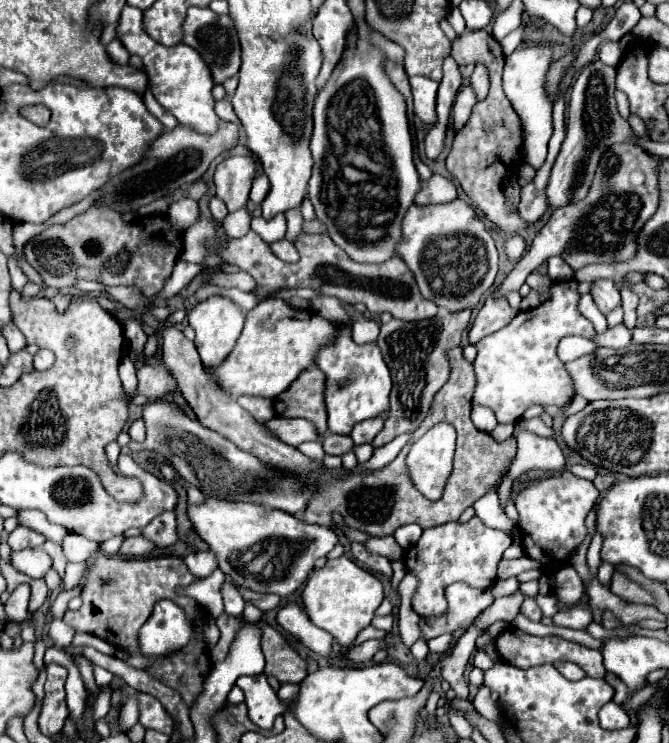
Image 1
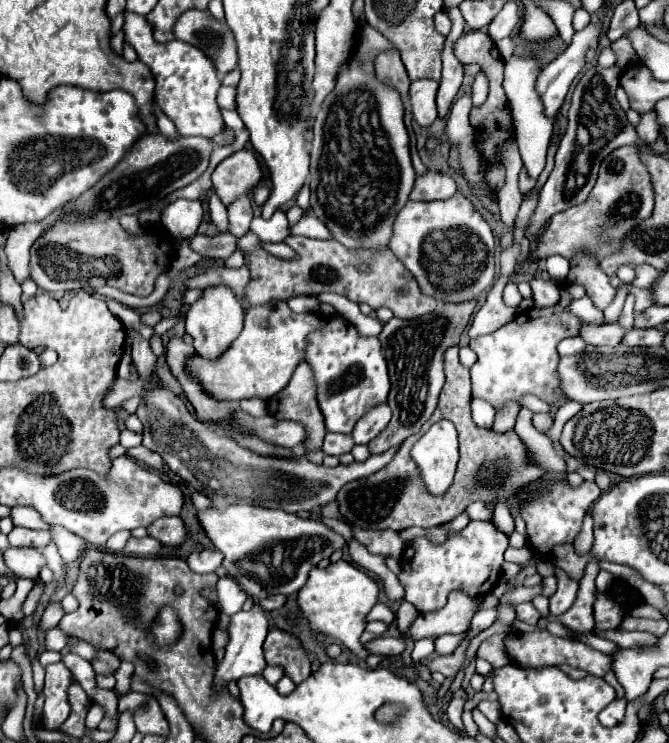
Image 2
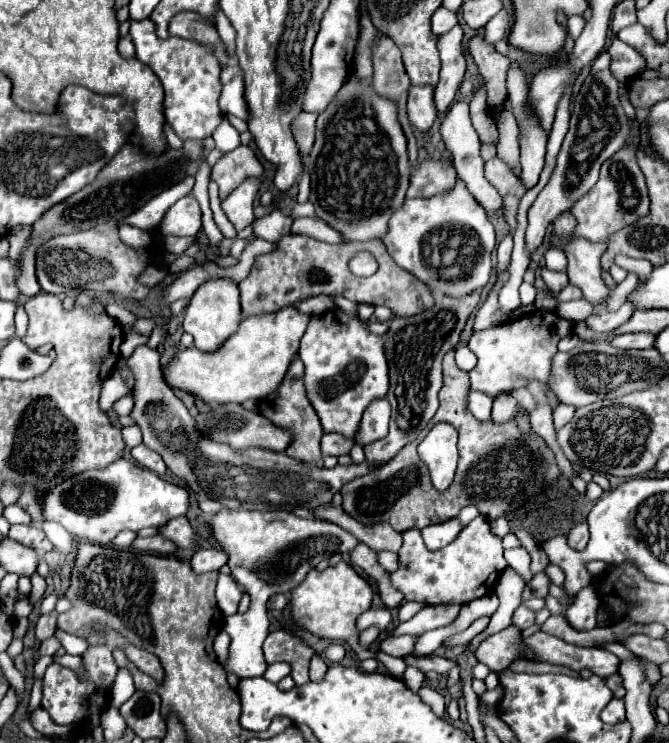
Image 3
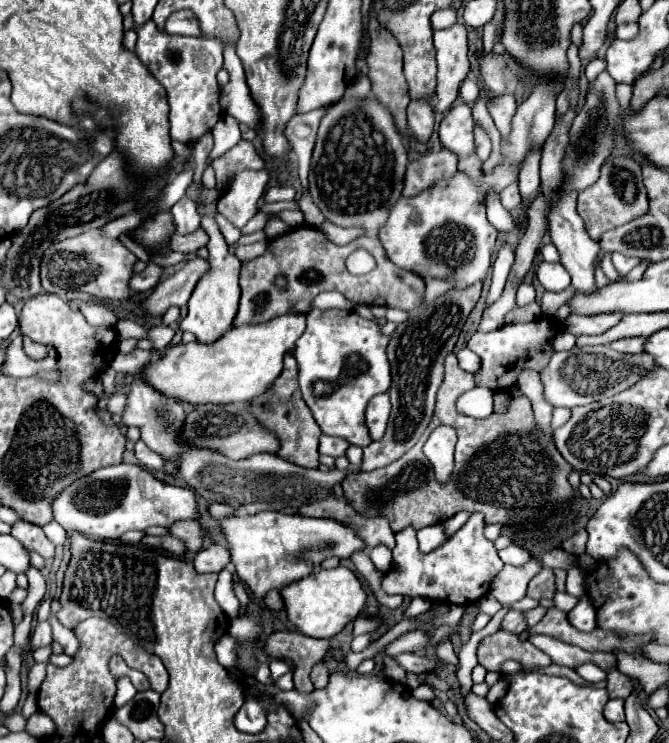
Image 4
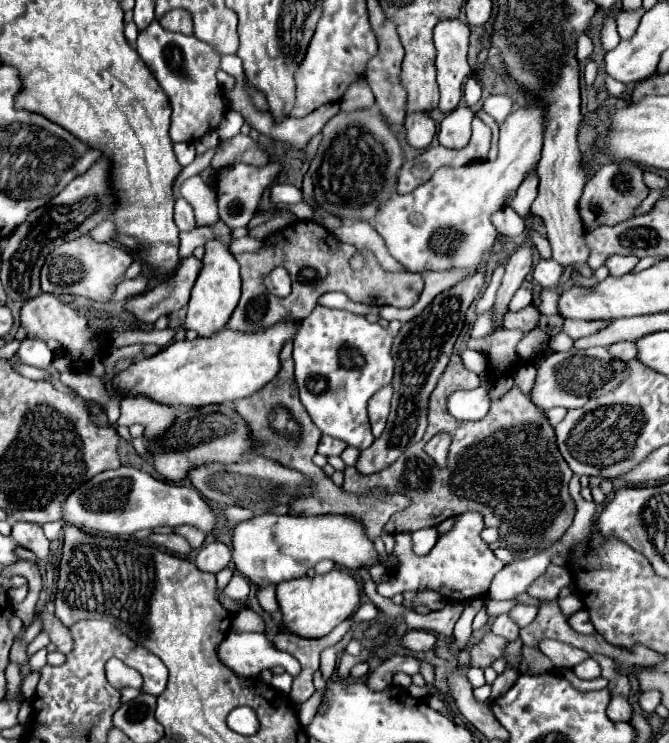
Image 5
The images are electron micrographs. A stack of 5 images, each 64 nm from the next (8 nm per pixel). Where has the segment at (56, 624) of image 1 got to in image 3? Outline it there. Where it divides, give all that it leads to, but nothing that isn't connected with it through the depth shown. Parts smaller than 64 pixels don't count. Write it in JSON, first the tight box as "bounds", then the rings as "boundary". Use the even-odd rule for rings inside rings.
{"bounds":[38,636,60,656],"boundary":[[[50,636],[50,638],[46,638],[46,640],[40,644],[40,648],[38,648],[38,654],[40,654],[40,656],[42,656],[42,654],[54,656],[58,648],[60,648],[60,640],[58,640],[56,636]]]}

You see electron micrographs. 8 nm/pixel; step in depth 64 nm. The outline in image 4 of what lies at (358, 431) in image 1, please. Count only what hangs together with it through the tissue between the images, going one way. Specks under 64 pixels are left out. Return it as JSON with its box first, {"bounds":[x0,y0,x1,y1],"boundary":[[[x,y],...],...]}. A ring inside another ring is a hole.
{"bounds":[366,394,390,440],"boundary":[[[388,394],[374,396],[368,402],[368,408],[366,408],[366,426],[368,426],[368,432],[370,432],[372,440],[380,440],[384,436],[388,416],[390,416],[390,398],[388,398]]]}

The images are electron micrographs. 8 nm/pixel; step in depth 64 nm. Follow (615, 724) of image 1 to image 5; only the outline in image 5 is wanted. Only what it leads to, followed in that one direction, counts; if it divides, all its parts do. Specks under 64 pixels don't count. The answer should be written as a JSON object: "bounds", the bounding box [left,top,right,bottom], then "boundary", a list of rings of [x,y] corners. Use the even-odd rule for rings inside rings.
{"bounds":[606,696,632,722],"boundary":[[[614,696],[606,708],[606,714],[614,722],[628,722],[628,718],[632,716],[632,708],[624,696]]]}

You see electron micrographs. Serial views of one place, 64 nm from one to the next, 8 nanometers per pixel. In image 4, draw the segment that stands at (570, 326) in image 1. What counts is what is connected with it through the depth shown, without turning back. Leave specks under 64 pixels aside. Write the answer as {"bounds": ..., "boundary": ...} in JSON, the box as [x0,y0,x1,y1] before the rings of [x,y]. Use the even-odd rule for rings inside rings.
{"bounds":[468,316,562,392],"boundary":[[[540,316],[526,324],[504,324],[502,328],[492,330],[492,332],[474,332],[472,338],[468,340],[468,348],[482,358],[482,366],[474,374],[476,386],[490,388],[492,392],[514,386],[516,380],[512,380],[514,372],[510,370],[514,370],[518,362],[524,362],[522,368],[542,372],[550,356],[554,354],[554,338],[560,332],[562,332],[562,322],[556,320],[554,324],[554,320],[548,316]]]}

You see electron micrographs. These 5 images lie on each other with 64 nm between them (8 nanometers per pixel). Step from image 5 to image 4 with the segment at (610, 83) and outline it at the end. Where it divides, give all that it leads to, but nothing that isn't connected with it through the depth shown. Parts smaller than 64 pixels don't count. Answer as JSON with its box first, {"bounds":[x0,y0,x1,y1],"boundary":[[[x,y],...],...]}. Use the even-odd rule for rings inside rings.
{"bounds":[616,84,632,110],"boundary":[[[618,84],[618,90],[616,90],[616,96],[618,96],[618,102],[624,110],[630,110],[630,98],[632,98],[632,86],[626,86],[626,84]]]}

